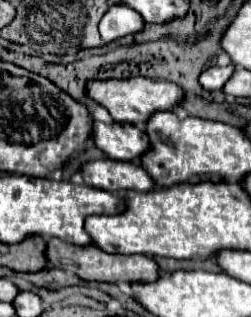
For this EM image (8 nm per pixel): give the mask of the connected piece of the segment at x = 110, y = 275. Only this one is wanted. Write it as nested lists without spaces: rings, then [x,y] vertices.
[[[51,239],[47,247],[47,259],[53,267],[71,269],[83,281],[99,281],[99,283],[153,283],[159,277],[159,265],[147,255],[111,255],[101,251],[97,245],[71,245],[61,239]]]

